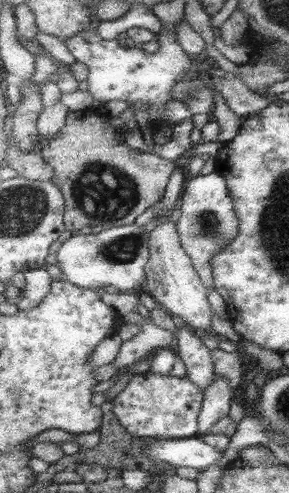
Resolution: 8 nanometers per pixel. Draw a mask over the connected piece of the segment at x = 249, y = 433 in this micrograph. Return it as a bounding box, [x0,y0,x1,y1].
[219,407,271,467]

